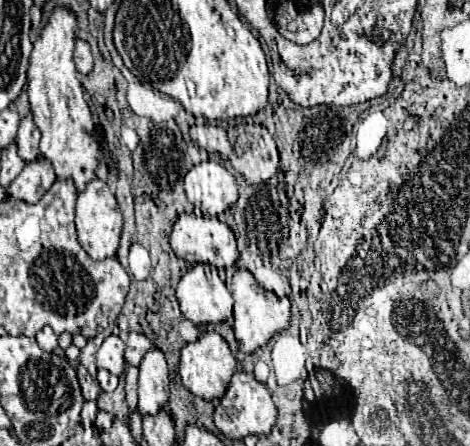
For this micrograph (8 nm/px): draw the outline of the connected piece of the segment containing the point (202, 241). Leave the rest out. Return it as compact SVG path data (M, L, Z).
M181 214L171 232L171 248L177 258L185 260L187 264L205 262L215 268L231 268L239 258L237 242L227 224L221 224L217 218L199 218L195 214Z

